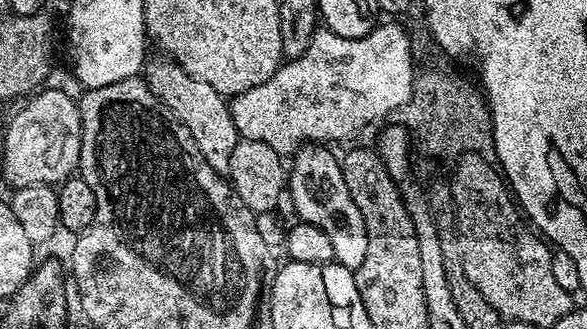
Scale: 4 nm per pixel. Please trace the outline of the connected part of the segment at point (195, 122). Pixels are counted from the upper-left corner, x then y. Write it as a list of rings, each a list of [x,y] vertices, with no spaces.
[[[167,57],[160,59],[149,58],[145,62],[142,70],[142,78],[147,83],[148,88],[174,113],[174,117],[179,123],[184,123],[194,137],[202,157],[219,175],[227,176],[230,169],[230,156],[234,149],[240,144],[240,134],[232,120],[232,109],[229,100],[223,95],[219,95],[206,81],[198,81],[190,77],[182,70],[177,63],[173,63]]]

